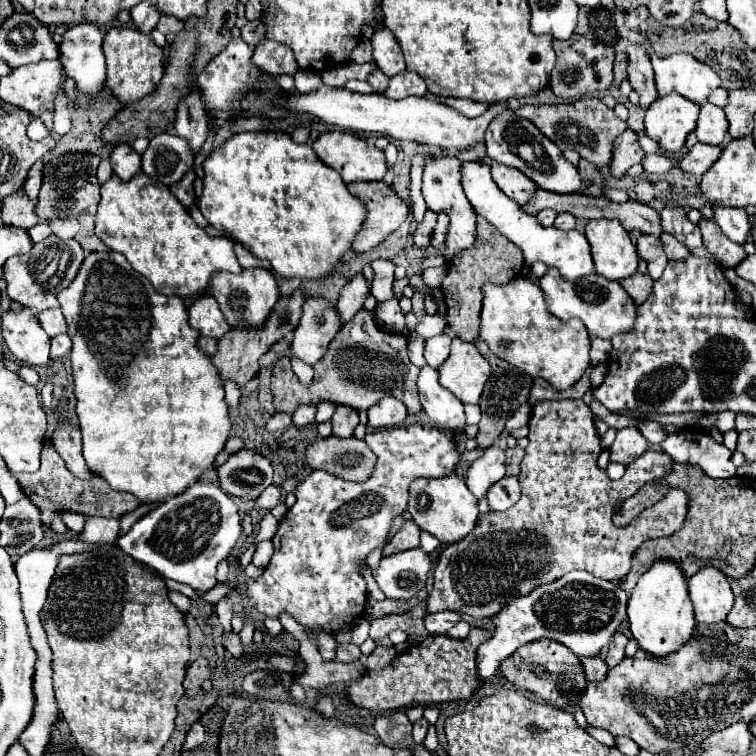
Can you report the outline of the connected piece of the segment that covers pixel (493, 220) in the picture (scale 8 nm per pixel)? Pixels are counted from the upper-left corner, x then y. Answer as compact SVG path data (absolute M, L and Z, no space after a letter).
M463 161L461 163L463 191L465 191L465 195L467 195L467 199L473 205L477 215L485 217L491 225L495 225L499 229L501 235L505 235L507 239L511 239L515 245L519 245L523 249L524 263L531 265L535 261L543 261L549 267L559 269L561 277L565 277L569 281L593 273L593 257L591 257L589 241L585 239L585 235L575 231L575 229L561 231L555 227L547 227L547 229L541 227L533 215L525 213L519 203L513 203L513 199L509 199L497 187L497 183L493 183L489 167L491 165L481 163L481 161Z

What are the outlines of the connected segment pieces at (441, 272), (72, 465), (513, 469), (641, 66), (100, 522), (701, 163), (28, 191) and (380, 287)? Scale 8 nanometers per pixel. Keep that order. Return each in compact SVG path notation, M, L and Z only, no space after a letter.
M441 265L441 267L431 267L423 273L423 281L427 287L439 287L443 283L443 279L447 277L447 267Z
M69 421L59 423L59 427L53 433L53 445L57 449L57 453L63 457L63 461L67 463L67 469L79 477L79 479L91 479L91 471L87 469L87 463L81 455L81 431L71 425Z
M507 449L507 475L519 475L519 463L523 459L523 449Z
M629 45L629 81L633 91L639 95L639 107L647 109L649 103L657 99L657 87L653 83L653 67L649 61L649 55L643 47L639 45Z
M81 515L85 519L85 529L81 533L83 541L101 541L101 543L115 543L119 535L119 519L113 517L99 517L99 515Z
M697 143L683 159L681 159L681 163L679 163L679 167L683 169L683 171L689 171L689 173L693 173L693 175L703 175L717 159L719 159L719 155L721 155L721 151L723 151L723 147L713 147L713 145L703 145L703 143Z
M42 172L38 176L29 177L22 185L22 189L25 191L25 194L29 199L37 201L43 177L44 173Z
M377 259L377 261L371 263L371 267L375 271L371 295L377 299L377 303L385 303L385 301L393 299L395 297L395 291L393 291L393 281L395 281L393 263L391 261L383 261L383 259Z

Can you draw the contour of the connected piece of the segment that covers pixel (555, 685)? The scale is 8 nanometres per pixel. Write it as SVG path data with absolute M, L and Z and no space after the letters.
M539 639L533 643L527 643L525 647L519 647L511 657L507 657L501 667L501 675L519 691L527 691L555 707L575 707L581 701L581 695L587 687L585 671L571 651L567 651L561 643L553 639Z

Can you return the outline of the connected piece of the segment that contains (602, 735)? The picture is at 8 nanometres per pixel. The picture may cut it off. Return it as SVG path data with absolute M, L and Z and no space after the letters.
M591 727L589 729L589 733L599 741L599 743L603 743L603 745L607 745L607 747L615 747L615 737L609 733L609 731L605 731L605 729L595 729L595 727Z

